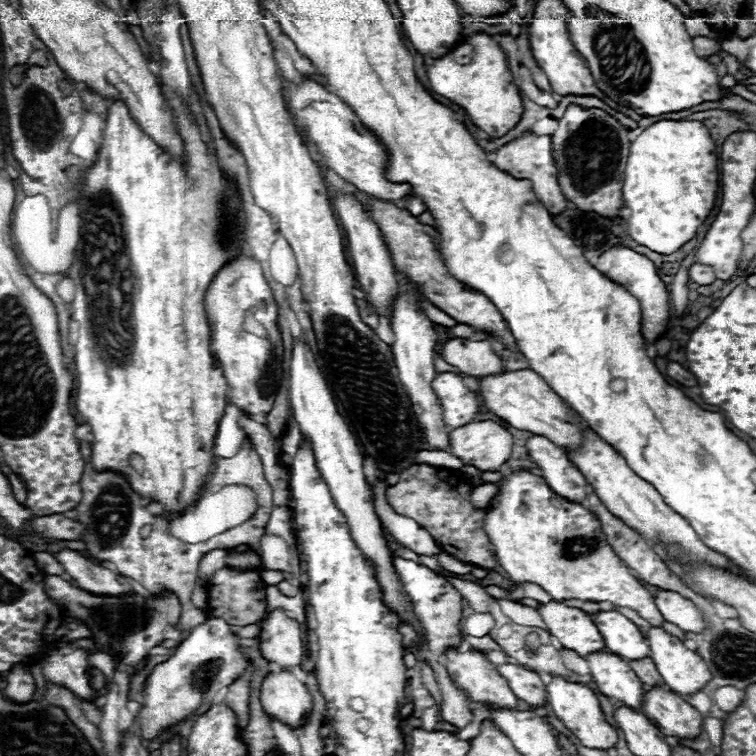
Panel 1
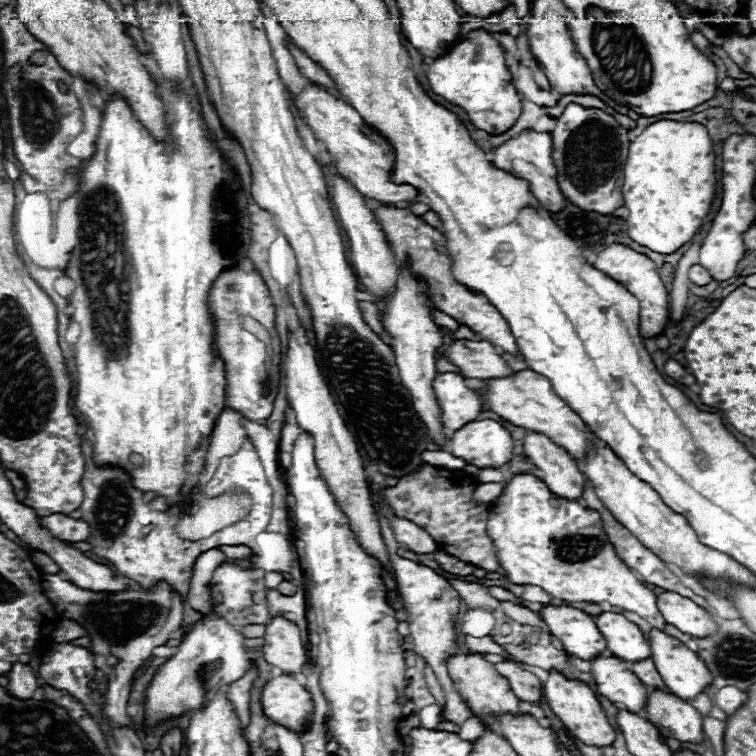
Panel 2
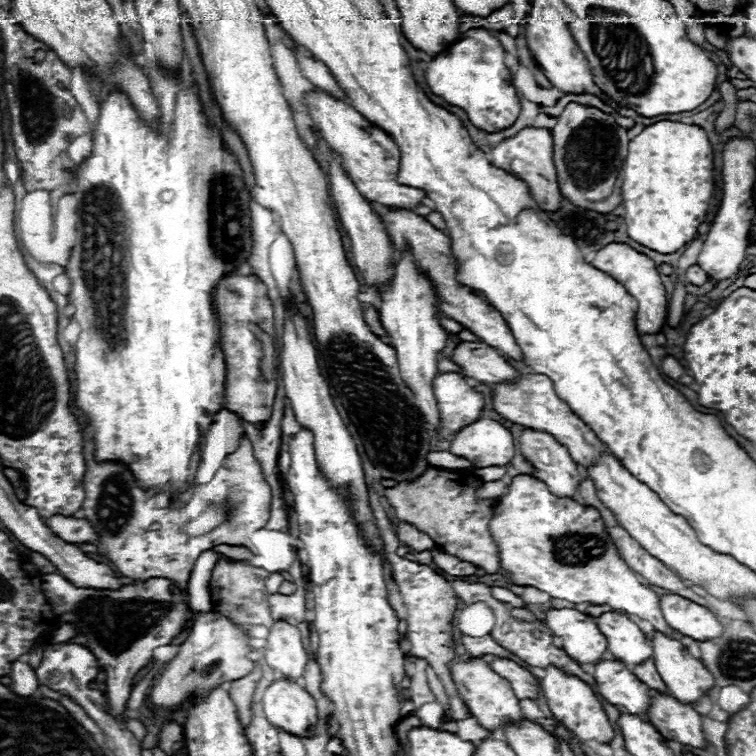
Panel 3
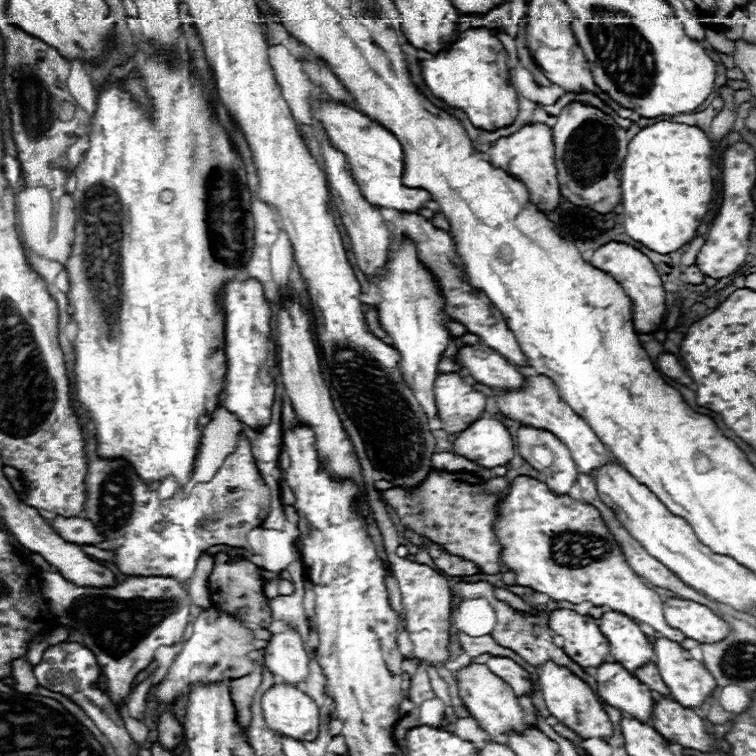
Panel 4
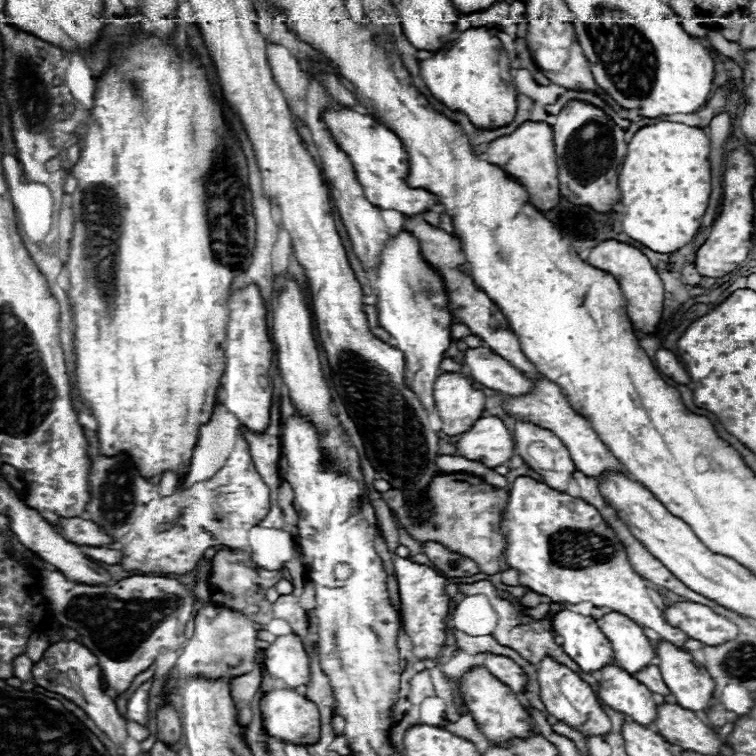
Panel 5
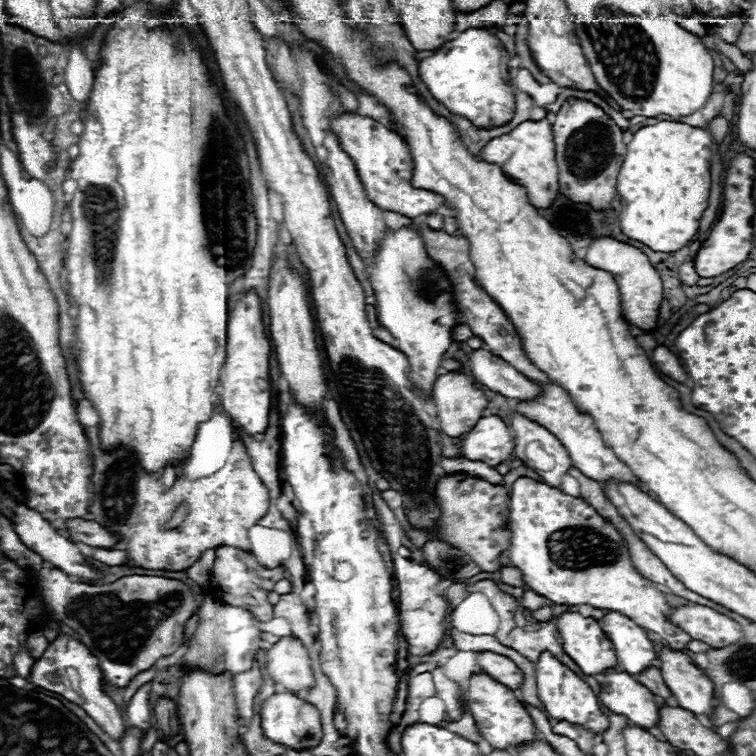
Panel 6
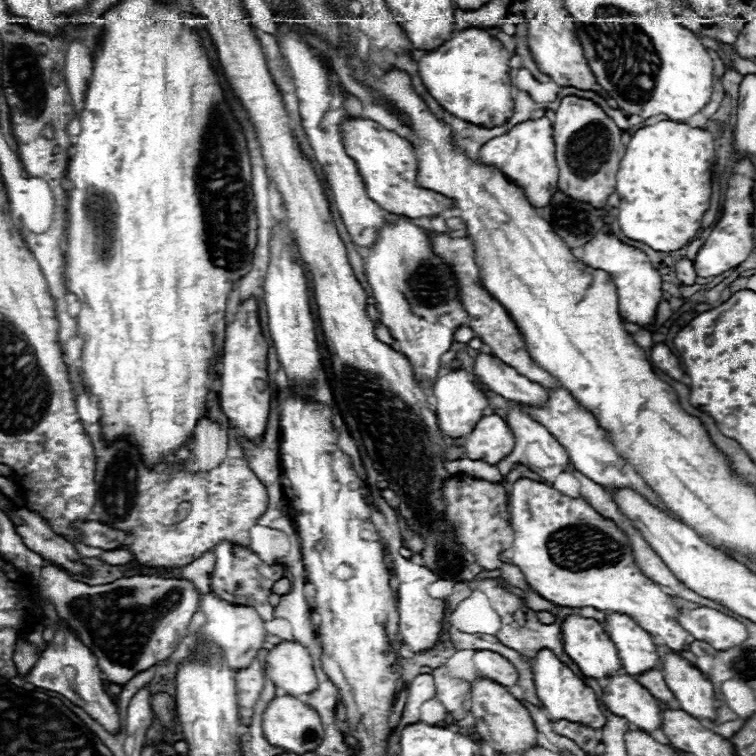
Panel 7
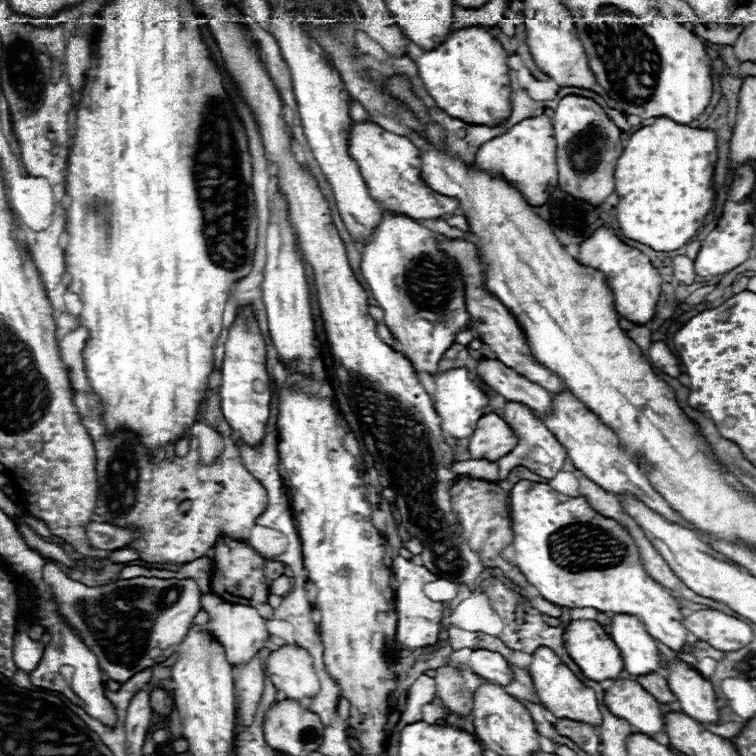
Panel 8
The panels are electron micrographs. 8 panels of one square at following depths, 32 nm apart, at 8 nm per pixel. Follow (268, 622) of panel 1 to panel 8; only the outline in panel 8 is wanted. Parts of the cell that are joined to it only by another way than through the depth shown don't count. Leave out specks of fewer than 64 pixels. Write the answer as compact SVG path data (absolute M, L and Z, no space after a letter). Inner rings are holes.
M282 646L274 650L266 660L266 676L278 692L296 702L314 698L320 692L312 658L298 646Z

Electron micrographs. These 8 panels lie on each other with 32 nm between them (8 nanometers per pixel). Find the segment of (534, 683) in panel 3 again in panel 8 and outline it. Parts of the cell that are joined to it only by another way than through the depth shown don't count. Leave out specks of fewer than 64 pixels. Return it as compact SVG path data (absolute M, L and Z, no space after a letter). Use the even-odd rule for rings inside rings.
M472 650L472 654L470 654L470 666L472 666L472 670L480 678L484 678L484 680L488 680L492 684L506 686L514 678L514 672L508 668L506 660L498 652Z

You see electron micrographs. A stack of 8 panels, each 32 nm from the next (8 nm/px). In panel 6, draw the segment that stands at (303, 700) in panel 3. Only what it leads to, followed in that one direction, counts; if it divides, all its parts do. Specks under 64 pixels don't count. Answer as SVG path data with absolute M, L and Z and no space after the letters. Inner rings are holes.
M290 692L274 694L266 700L262 708L262 728L264 728L264 734L272 742L292 748L292 750L310 750L318 746L322 740L320 714L316 712L316 708L312 708L312 704L300 700L296 694L290 694Z

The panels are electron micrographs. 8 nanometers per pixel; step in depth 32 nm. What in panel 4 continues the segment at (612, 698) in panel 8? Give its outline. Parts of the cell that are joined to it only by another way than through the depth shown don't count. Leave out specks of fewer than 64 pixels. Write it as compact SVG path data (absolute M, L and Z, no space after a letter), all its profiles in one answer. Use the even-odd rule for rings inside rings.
M606 662L596 670L598 696L612 708L648 724L652 720L654 698L652 690L644 688L630 672L624 672L620 664Z

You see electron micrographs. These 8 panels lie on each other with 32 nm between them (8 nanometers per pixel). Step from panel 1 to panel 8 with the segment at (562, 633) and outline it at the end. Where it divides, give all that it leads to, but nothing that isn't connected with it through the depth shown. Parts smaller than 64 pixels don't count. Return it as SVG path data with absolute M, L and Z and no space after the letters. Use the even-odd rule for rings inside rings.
M572 620L566 626L566 650L586 678L594 682L618 680L624 662L610 634L594 620Z

